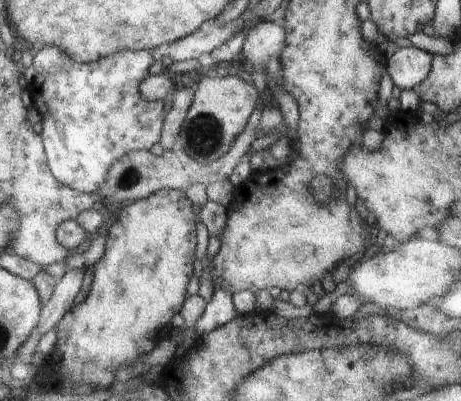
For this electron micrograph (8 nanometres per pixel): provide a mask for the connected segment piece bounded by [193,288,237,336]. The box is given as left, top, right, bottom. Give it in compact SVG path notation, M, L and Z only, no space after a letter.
M215 288L214 295L208 302L204 314L194 324L195 336L206 336L236 319L237 312L233 306L232 293L226 292L224 288Z

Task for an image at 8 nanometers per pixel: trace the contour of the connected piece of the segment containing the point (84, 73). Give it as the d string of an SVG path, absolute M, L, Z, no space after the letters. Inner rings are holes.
M45 46L42 50L34 56L32 65L35 70L34 79L29 82L27 90L30 92L33 106L38 114L42 117L43 122L43 146L47 164L51 174L64 186L78 190L85 194L96 193L98 188L102 188L102 184L106 182L106 174L110 170L110 166L114 162L118 162L122 156L126 156L128 152L134 152L134 150L148 150L150 151L154 144L161 142L162 124L164 123L165 113L164 102L162 98L157 100L147 100L147 98L141 93L141 84L150 75L149 70L155 62L151 51L148 50L126 50L116 52L116 55L104 56L104 59L96 60L96 62L80 63L79 61L72 60L62 49L56 48L56 46Z

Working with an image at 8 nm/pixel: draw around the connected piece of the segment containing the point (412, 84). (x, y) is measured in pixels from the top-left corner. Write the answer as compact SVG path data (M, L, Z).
M414 46L385 51L384 62L396 90L413 90L430 72L432 55Z

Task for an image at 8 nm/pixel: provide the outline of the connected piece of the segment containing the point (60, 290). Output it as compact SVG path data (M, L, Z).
M74 268L57 278L52 297L40 308L40 323L36 324L36 328L28 334L26 344L22 346L22 358L26 358L28 354L26 360L30 362L30 354L36 349L42 336L50 332L52 328L56 328L62 316L74 307L74 299L81 290L81 286L84 286L82 285L83 277L84 270Z

